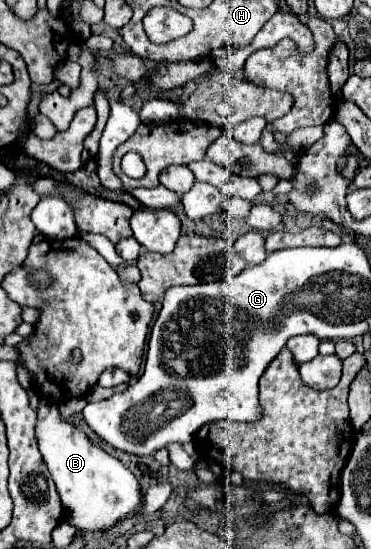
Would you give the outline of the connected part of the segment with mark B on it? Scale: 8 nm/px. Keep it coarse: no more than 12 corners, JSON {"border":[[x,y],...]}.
{"border":[[40,398],[36,436],[64,524],[140,510],[136,476]]}

